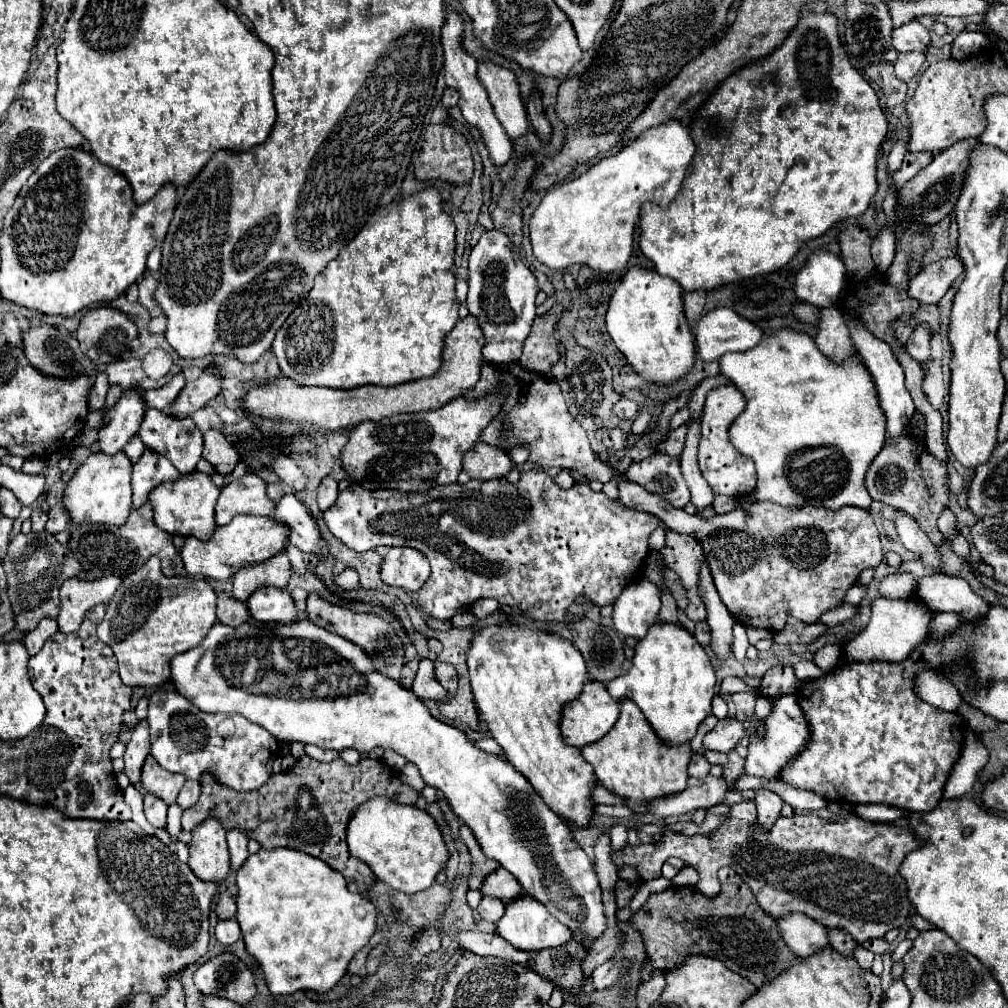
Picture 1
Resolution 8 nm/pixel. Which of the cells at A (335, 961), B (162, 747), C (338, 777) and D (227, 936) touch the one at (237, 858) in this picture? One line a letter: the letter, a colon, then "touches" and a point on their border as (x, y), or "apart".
A: touches (242, 863)
B: apart
C: touches (239, 829)
D: apart

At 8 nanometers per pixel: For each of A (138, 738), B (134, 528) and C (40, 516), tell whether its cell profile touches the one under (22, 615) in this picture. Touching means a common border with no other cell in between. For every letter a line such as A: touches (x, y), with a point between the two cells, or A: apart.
A: apart
B: touches (75, 557)
C: touches (37, 532)

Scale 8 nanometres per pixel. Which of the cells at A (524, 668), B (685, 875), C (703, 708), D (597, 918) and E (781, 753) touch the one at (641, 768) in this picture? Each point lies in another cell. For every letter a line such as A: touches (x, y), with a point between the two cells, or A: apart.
A: touches (589, 763)
B: apart
C: touches (650, 724)
D: apart
E: apart

